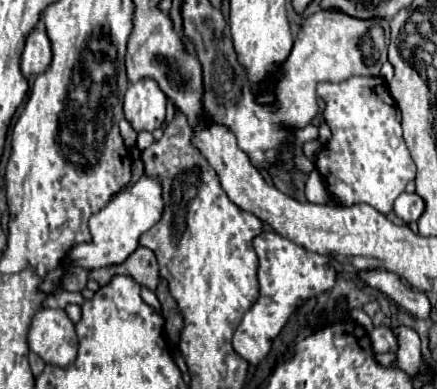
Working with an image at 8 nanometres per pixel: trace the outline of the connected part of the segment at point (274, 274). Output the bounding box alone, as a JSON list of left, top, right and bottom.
[233,231,337,365]

